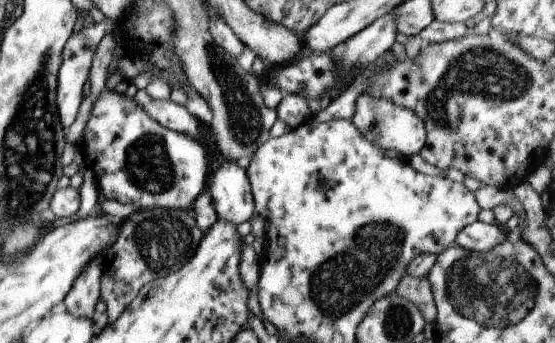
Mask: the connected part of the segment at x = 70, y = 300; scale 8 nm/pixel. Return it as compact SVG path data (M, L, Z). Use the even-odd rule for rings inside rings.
M102 258L94 259L74 281L72 288L65 296L62 307L75 317L84 317L92 319L95 315L94 309L98 301L101 300L101 276L102 276Z

